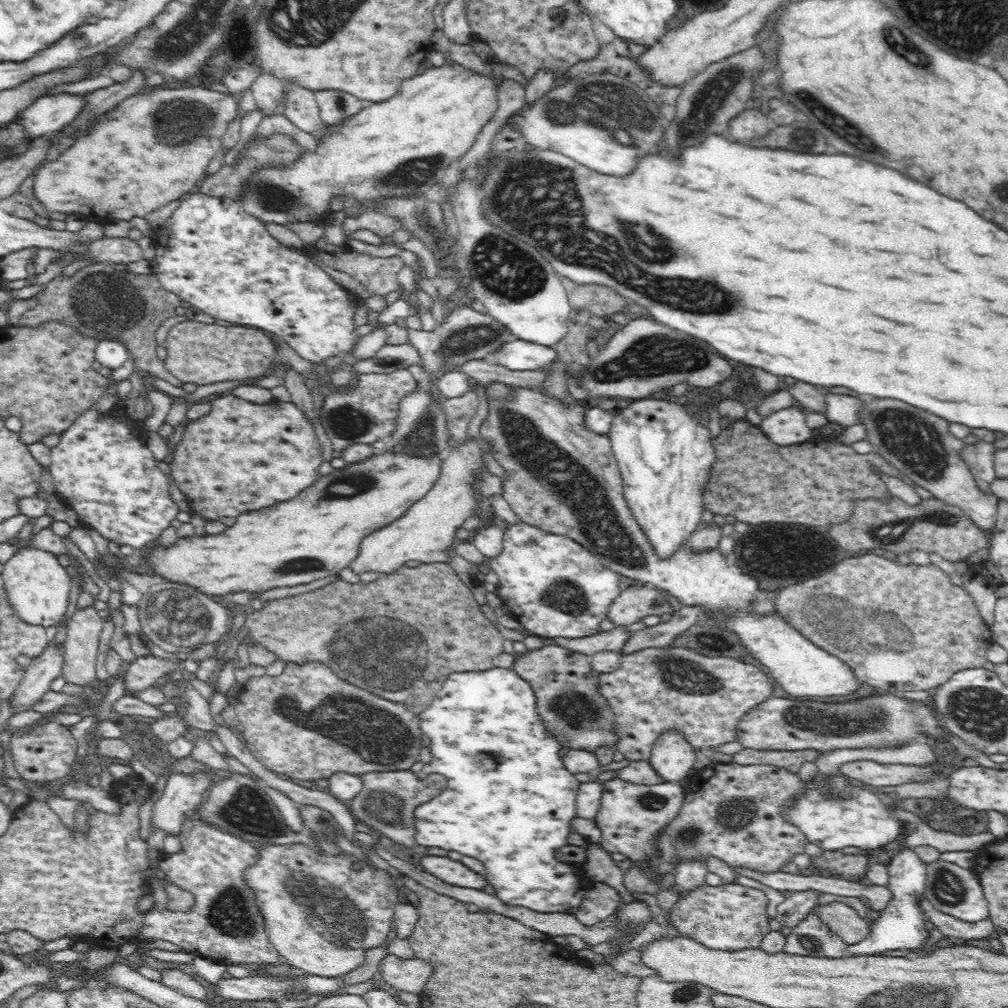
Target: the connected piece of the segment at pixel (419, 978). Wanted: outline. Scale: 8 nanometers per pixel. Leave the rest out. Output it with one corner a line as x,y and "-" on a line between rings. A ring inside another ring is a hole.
388,952
380,964
377,978
391,990
395,988
396,991
419,994
424,990
433,970
432,962
417,957
403,960

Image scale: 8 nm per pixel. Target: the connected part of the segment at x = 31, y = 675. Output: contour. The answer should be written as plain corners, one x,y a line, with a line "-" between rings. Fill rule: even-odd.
50,640
40,656
33,658
25,670
21,683
13,694
11,704
13,714
28,710
40,700
42,694
50,693
50,683
61,676
65,648
63,642

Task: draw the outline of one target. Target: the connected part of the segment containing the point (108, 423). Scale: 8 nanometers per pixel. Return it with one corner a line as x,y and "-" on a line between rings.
96,410
84,411
62,434
62,442
49,450
51,463
47,476
62,499
68,500
79,520
87,527
96,529
109,542
143,549
158,541
160,534
172,524
178,514
178,506
170,500
170,480
156,466
152,452
142,444
136,428
118,416
104,416

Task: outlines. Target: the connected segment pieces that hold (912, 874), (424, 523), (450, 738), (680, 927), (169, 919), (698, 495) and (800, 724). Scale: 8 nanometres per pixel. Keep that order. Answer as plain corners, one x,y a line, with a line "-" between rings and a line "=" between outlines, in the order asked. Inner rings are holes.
903,846
898,851
898,856
892,858
892,863
887,867
890,872
889,893
892,894
892,902
882,909
882,918
878,918
872,924
872,934
868,934
858,944
851,945
848,955
856,956
880,956
890,950
920,950
924,946
924,940
928,938
928,931
924,927
927,921
918,906
916,896
925,892
925,880
927,877
927,864
916,855
916,850
910,846
=
482,438
468,440
462,446
454,448
444,460
444,464
441,464
440,478
437,478
436,486
433,486
424,498
413,503
403,517
364,537
359,546
359,555
349,567
356,574
370,570
391,573
410,560
426,564
446,563
450,558
450,553
446,550
452,546
456,530
464,524
466,518
470,518
476,506
476,500
472,496
472,480
484,466
482,450
486,454
490,452
490,444
486,444
=
494,667
488,670
456,671
454,674
448,675
438,690
440,692
435,694
429,705
423,711
418,712
420,728
423,734
430,738
429,748
432,759
424,765
417,776
424,779
429,774
442,774
447,778
448,789
416,808
414,814
416,815
416,843
429,848
435,846
447,851
456,850
466,857
472,856
472,858
480,861
485,867
484,875
488,879
489,888
496,890
496,898
500,899
504,906
524,906
533,912
560,912
574,915
583,904
587,894
580,892
580,890
590,891
590,882
584,876
580,876
580,882
578,882
578,874
574,872
574,868
570,864
562,864
558,860
557,851
568,845
570,830
566,830
566,828
571,828
572,818
576,817
575,800
581,782
576,779
576,774
568,772
564,766
562,753
566,750
566,746
563,746
563,742
549,732
537,714
535,692
533,692
531,685
517,676
512,668
=
737,883
723,886
704,884
686,895
666,912
670,926
678,930
682,937
694,939
709,949
733,952
742,949
758,949
769,931
769,917
766,908
769,900
762,890
748,888
=
186,820
180,831
182,852
180,862
176,860
178,854
168,854
159,868
166,868
163,874
176,887
194,892
194,904
191,911
172,912
170,907
164,908
164,888
162,881
152,881
154,907
151,908
143,920
143,927
138,930
139,938
167,940
177,944
187,952
200,952
206,958
218,960
222,964
265,964
282,962
281,954
269,941
264,929
264,917
255,902
255,892
242,880
242,872
248,870
259,860
259,850
254,844
232,834
220,832
214,826
-
182,866
178,872
168,870
=
654,398
631,400
628,408
617,410
612,428
607,434
624,480
626,502
632,508
634,518
638,520
651,545
662,557
674,554
684,545
699,526
698,523
704,519
703,513
706,512
703,508
704,486
710,476
715,449
710,441
710,429
705,426
708,415
705,407
708,404
693,405
=
884,694
884,696
876,696
876,698
864,698
864,700
848,700
848,702
816,702
816,700
802,700
802,697
792,697
792,700
786,700
786,698
767,698
764,702
757,704
754,709
752,709
746,716
742,718
742,721
739,723
738,730
736,732
736,741
740,742
742,746
754,749
754,750
765,750
765,751
796,751
796,750
806,750
812,749
819,752
824,752
824,750
834,750
834,748
868,748
874,747
877,749
886,749
887,747
895,748
899,747
900,744
906,744
916,738
916,734
928,734
932,738
942,738
946,732
944,728
940,726
942,720
936,718
936,714
924,706
922,702
908,702
904,698
898,698
898,696
892,696
892,694

